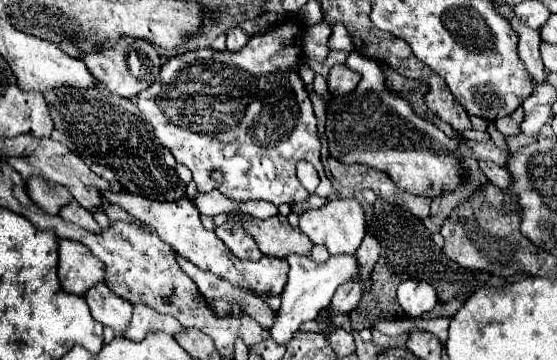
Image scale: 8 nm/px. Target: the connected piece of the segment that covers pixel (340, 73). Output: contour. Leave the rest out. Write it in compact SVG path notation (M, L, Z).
M336 64L330 68L328 72L328 78L326 78L326 84L330 88L332 94L338 94L338 96L344 96L344 94L350 94L356 84L360 82L360 76L354 74L350 68L346 68L344 64Z

